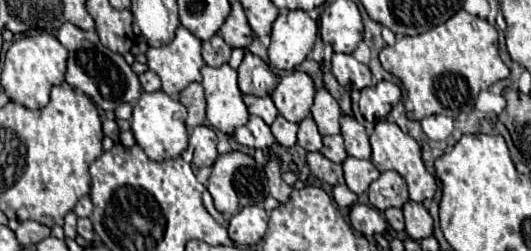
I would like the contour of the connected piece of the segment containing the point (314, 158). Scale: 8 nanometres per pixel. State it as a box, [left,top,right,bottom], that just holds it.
[306,152,344,186]

